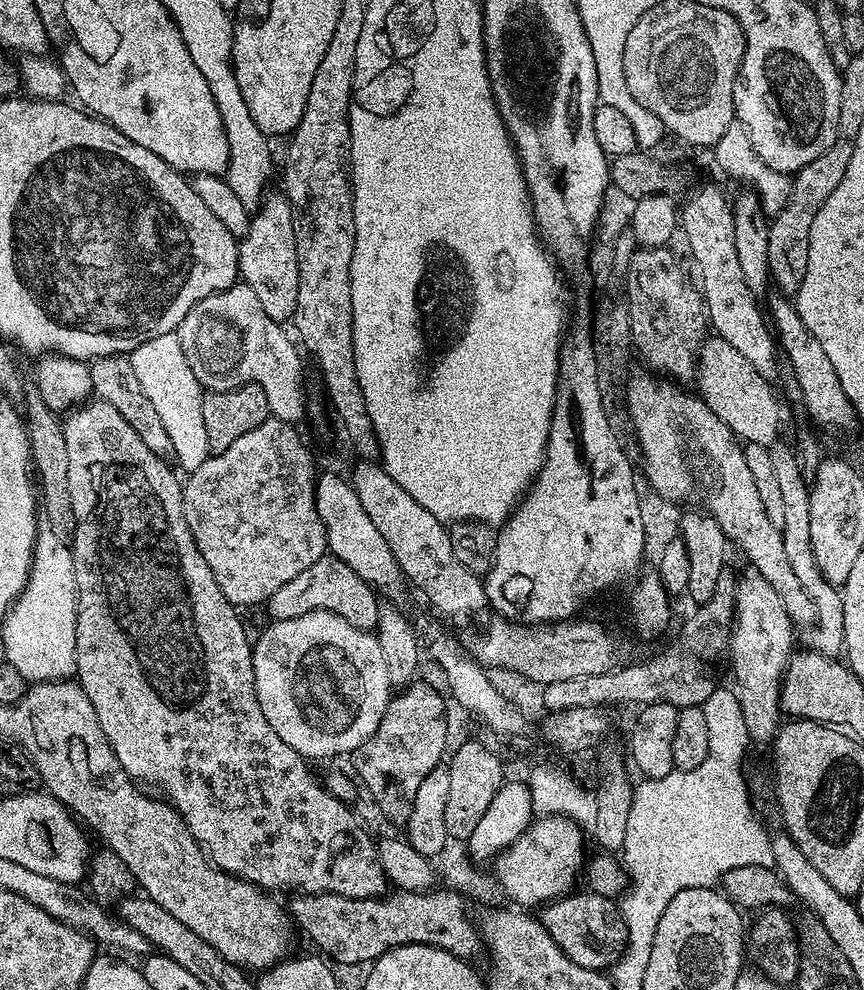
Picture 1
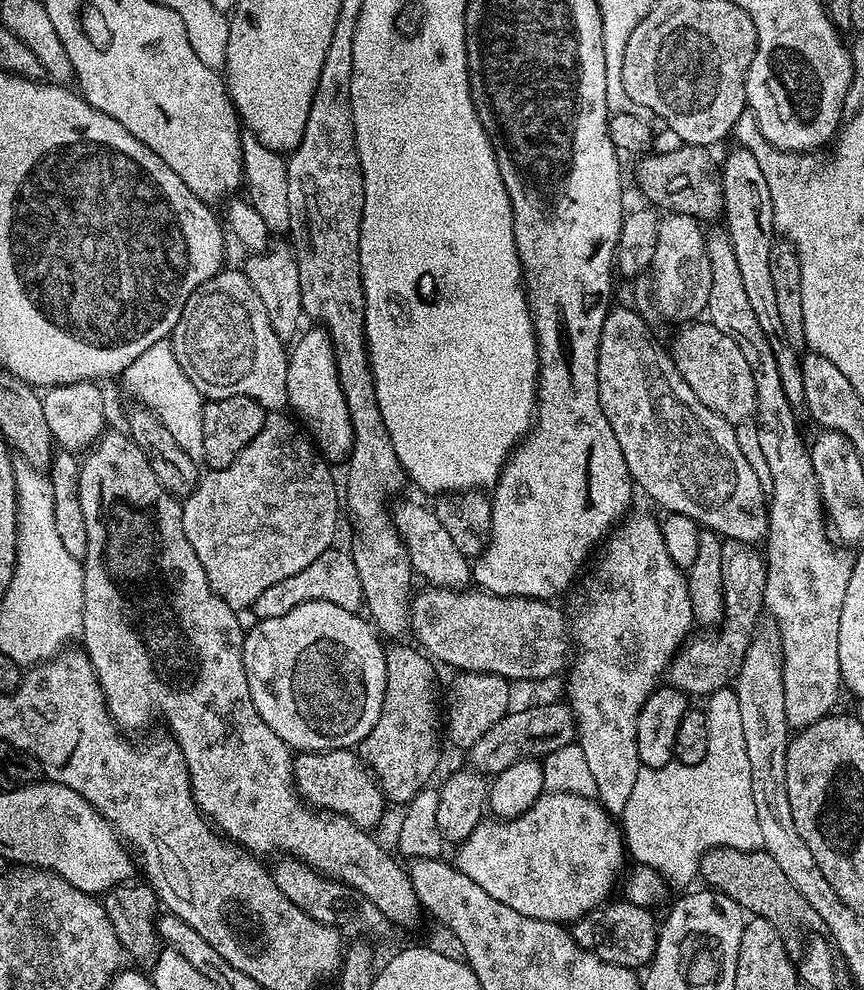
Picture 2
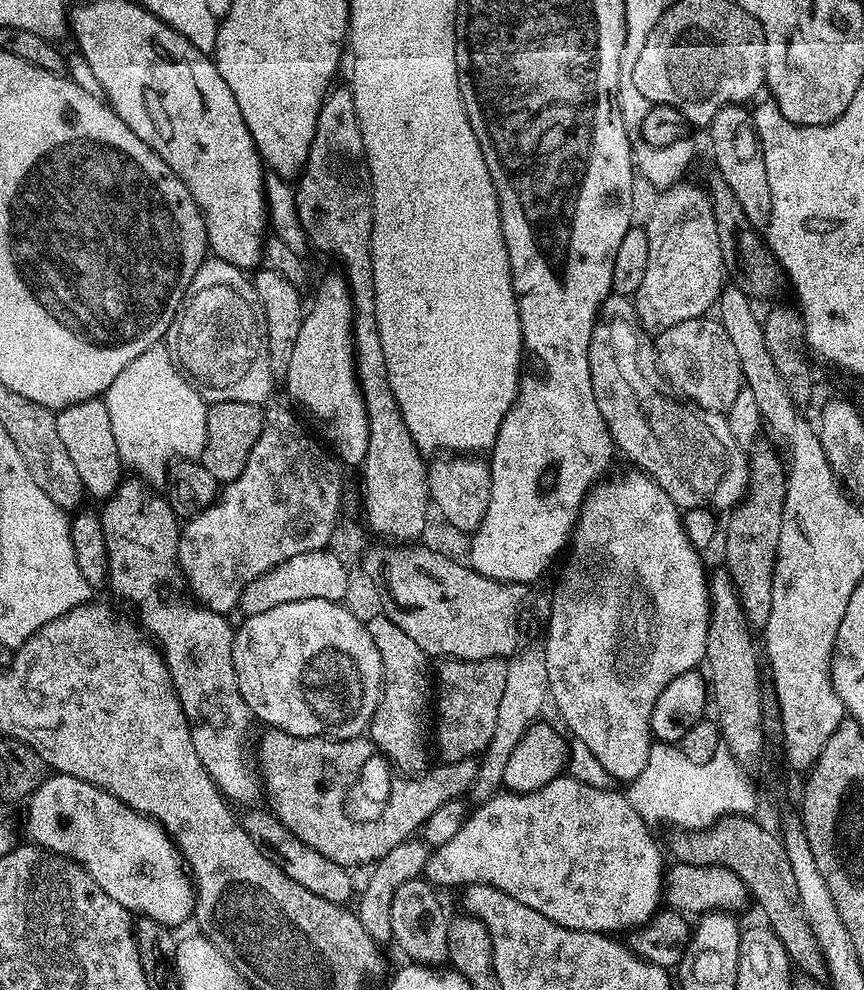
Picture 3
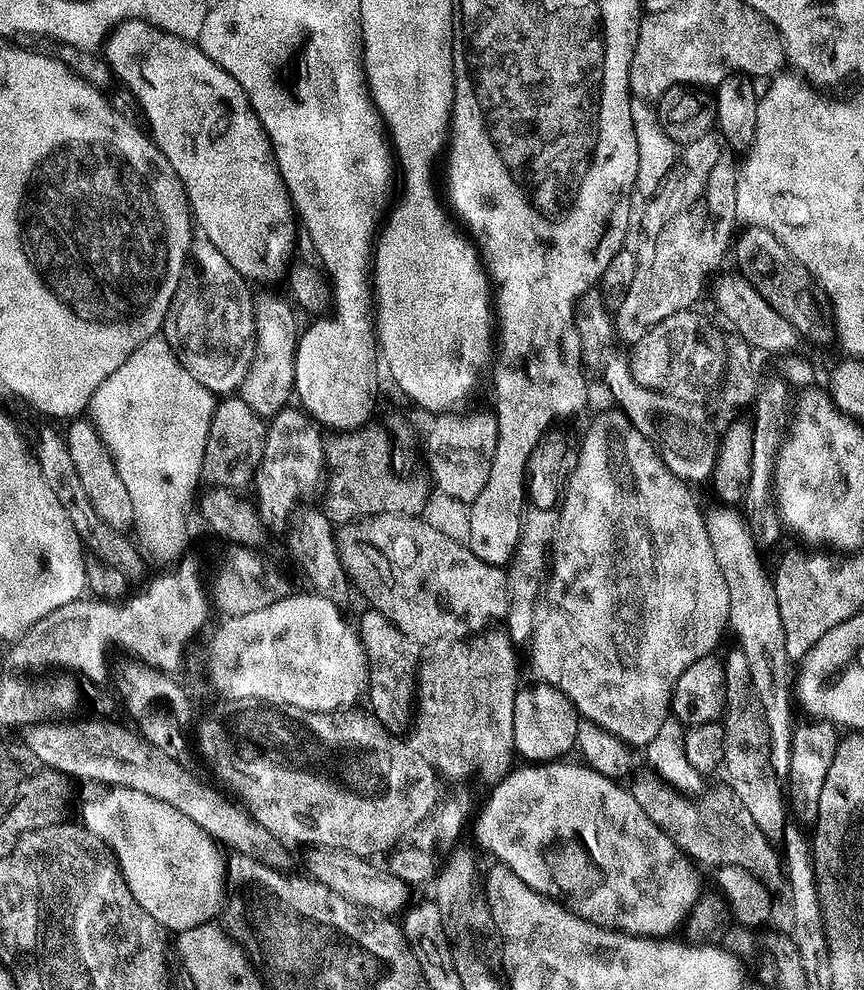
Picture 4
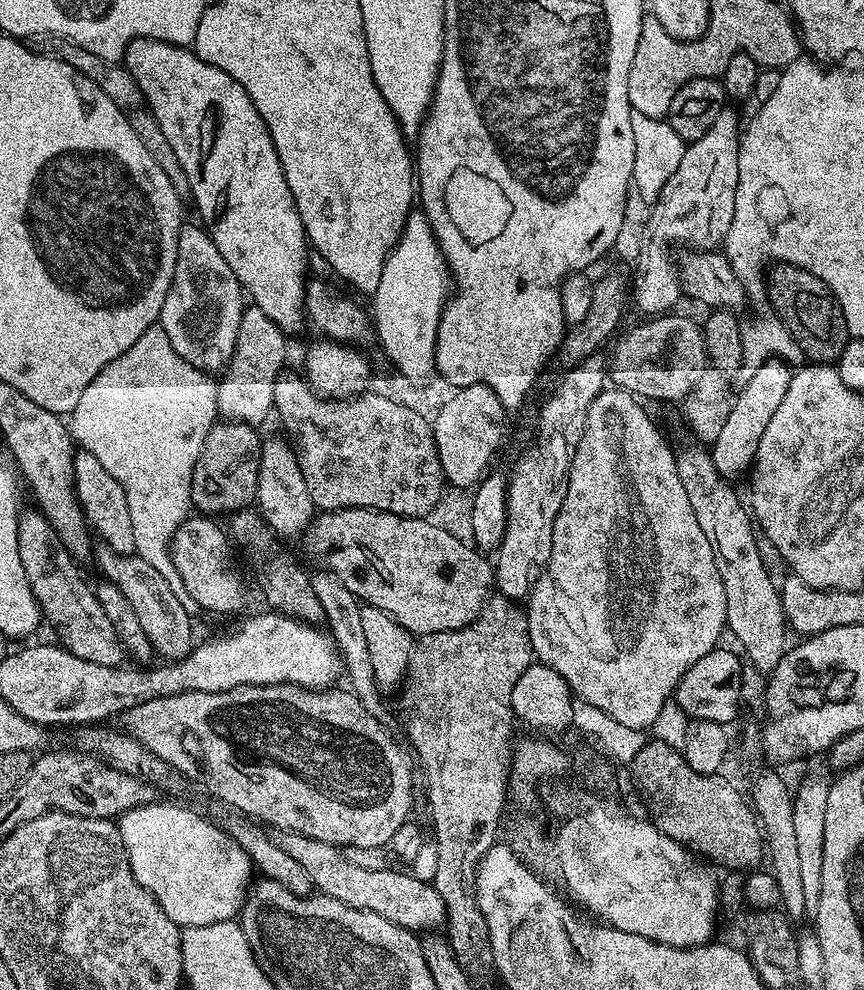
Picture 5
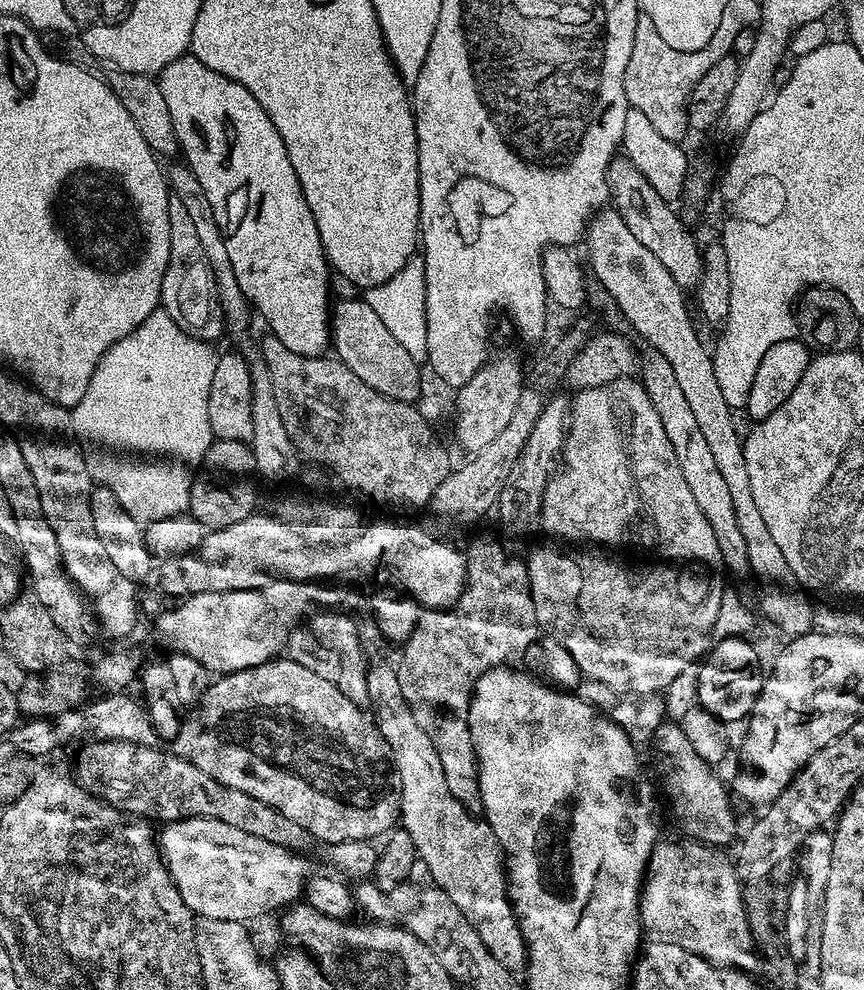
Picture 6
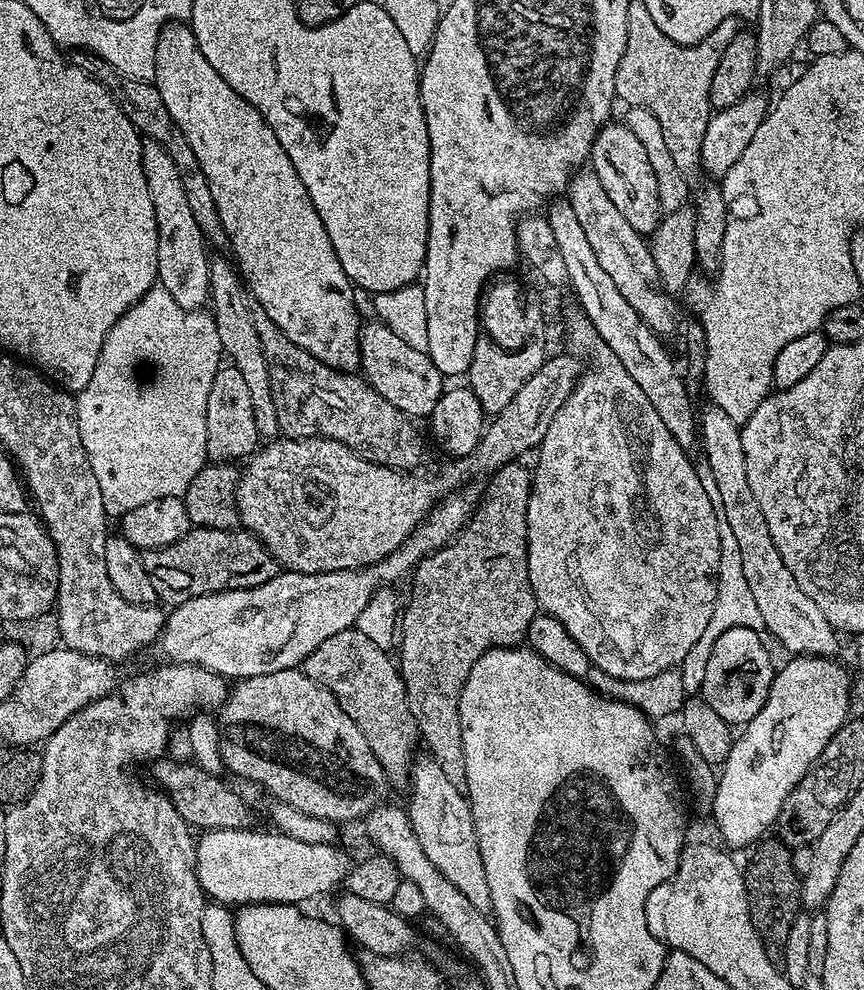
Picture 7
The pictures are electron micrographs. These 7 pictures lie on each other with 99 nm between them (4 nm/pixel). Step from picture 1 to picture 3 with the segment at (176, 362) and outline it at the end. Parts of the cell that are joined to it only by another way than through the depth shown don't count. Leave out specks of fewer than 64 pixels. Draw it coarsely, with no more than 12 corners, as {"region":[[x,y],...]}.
{"region":[[167,347],[108,387],[118,454],[165,483],[200,458],[209,405]]}

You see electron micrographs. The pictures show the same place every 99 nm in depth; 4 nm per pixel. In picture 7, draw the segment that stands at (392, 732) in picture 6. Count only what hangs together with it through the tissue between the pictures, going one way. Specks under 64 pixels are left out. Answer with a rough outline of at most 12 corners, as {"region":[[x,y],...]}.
{"region":[[430,755],[406,811],[426,858],[491,909],[467,795]]}

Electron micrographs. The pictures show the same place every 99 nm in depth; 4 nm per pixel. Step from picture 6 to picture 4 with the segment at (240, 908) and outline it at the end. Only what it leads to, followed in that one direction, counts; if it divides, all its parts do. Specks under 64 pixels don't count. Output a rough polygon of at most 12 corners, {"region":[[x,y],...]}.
{"region":[[142,790],[85,798],[134,902],[173,934],[215,921],[226,864]]}

